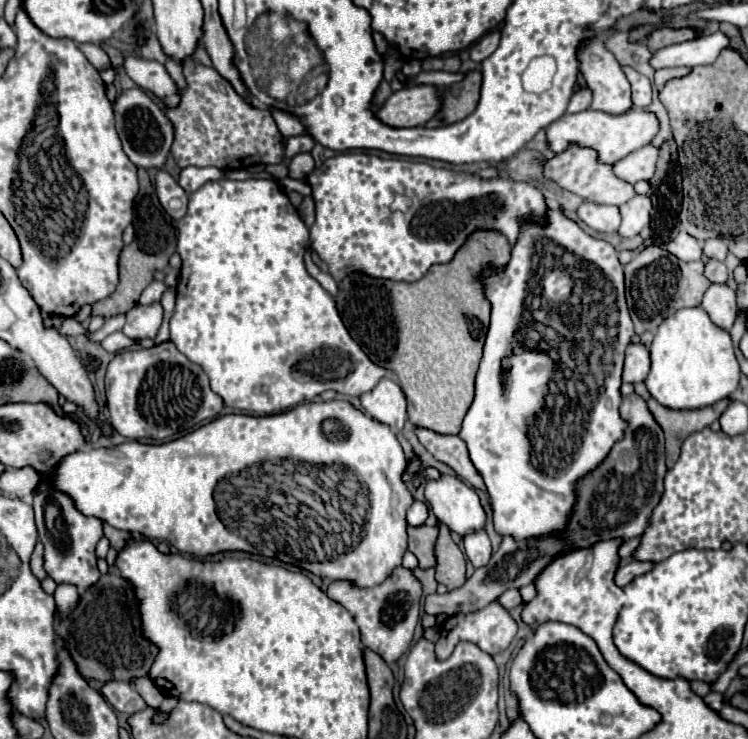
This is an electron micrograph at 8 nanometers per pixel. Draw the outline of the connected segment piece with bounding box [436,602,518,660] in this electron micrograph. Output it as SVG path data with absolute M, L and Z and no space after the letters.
M492 602L492 604L488 604L486 608L482 608L478 612L446 618L444 624L442 624L442 628L440 628L440 638L436 642L436 656L438 656L438 660L448 658L452 654L452 650L456 648L458 642L472 642L480 650L484 650L490 656L494 656L494 654L498 654L498 652L502 652L502 650L508 648L508 644L516 636L516 630L518 630L518 626L510 618L510 614L498 602Z

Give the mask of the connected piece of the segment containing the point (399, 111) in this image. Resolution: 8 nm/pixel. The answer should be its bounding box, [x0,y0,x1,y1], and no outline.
[376,86,440,128]

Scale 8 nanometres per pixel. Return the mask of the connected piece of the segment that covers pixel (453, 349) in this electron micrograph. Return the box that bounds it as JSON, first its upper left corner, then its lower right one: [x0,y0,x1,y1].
[336,232,510,434]

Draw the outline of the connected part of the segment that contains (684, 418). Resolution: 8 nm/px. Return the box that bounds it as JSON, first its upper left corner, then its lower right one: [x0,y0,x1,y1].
[648,398,730,470]

